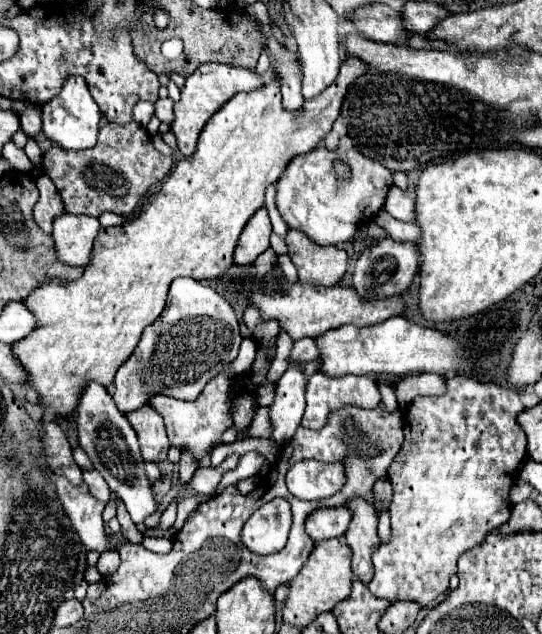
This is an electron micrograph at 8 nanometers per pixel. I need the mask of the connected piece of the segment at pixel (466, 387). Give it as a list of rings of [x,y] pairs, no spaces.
[[[454,376],[446,380],[448,392],[444,396],[418,396],[406,414],[406,422],[404,422],[404,444],[402,450],[396,454],[396,458],[392,460],[390,468],[388,468],[388,480],[392,484],[394,496],[390,502],[390,516],[392,516],[392,534],[388,542],[382,542],[378,546],[378,550],[372,554],[372,562],[376,568],[376,574],[372,578],[372,582],[368,584],[370,592],[378,598],[386,598],[388,602],[398,602],[398,600],[408,600],[408,602],[418,602],[420,606],[428,606],[432,600],[436,600],[440,594],[444,594],[448,590],[448,580],[452,574],[456,574],[456,560],[460,554],[464,554],[466,550],[472,550],[474,546],[484,542],[484,536],[492,530],[498,528],[502,524],[508,522],[510,516],[510,498],[508,498],[508,490],[518,474],[518,466],[522,464],[522,460],[526,458],[526,434],[522,432],[522,428],[516,422],[516,416],[524,410],[520,396],[514,388],[506,388],[506,386],[498,386],[492,382],[478,382],[472,378],[462,378],[462,376]]]

